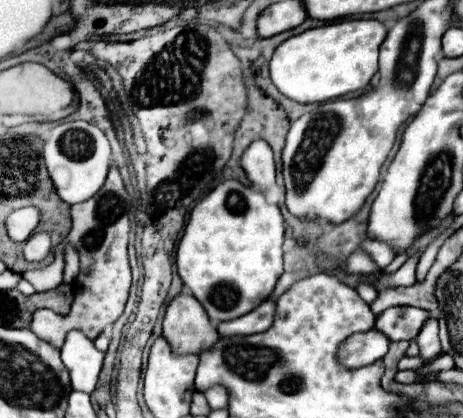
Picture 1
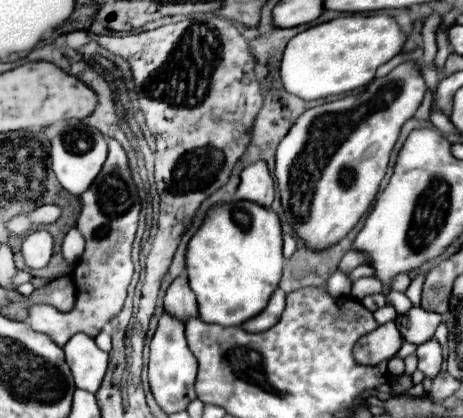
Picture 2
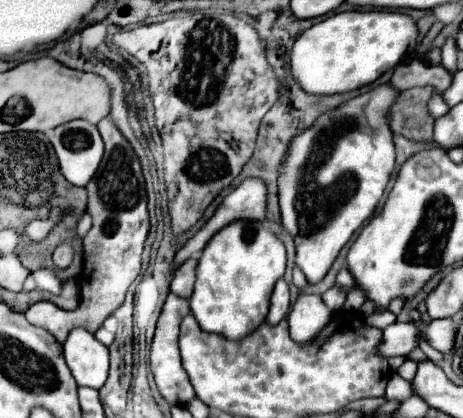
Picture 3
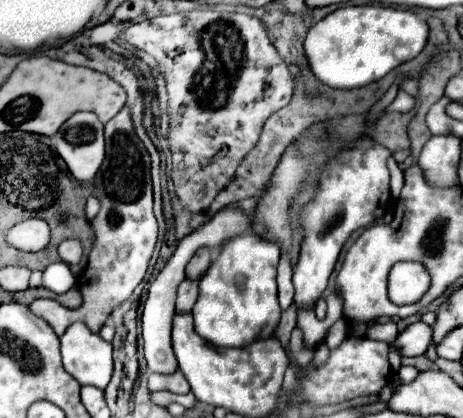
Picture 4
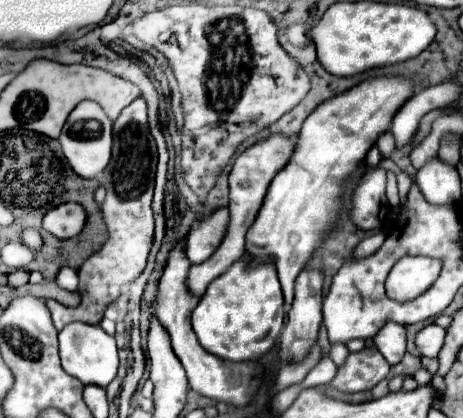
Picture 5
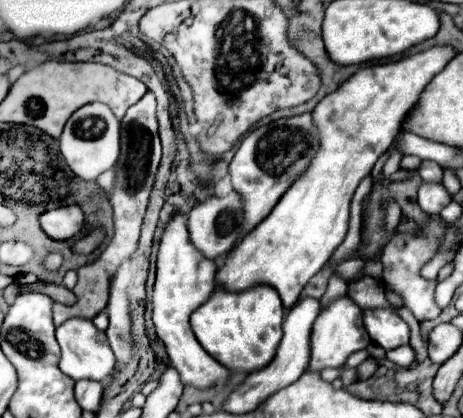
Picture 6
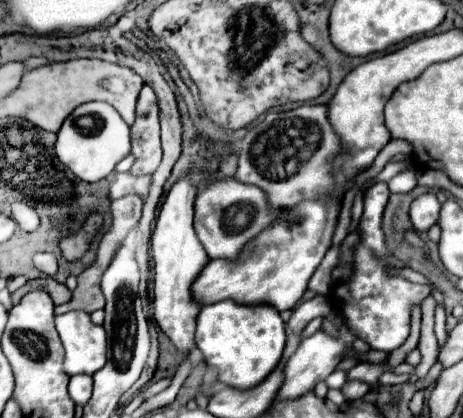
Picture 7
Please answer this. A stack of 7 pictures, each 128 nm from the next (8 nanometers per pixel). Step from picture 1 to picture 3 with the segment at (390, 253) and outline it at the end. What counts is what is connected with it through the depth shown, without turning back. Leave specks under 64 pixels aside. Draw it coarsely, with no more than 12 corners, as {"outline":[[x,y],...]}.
{"outline":[[342,268],[336,284],[348,294],[354,288],[354,278]]}

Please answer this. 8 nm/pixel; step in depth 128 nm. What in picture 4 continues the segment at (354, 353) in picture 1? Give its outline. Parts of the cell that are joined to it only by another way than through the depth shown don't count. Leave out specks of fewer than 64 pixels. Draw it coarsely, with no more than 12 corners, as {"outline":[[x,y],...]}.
{"outline":[[410,324],[394,342],[402,356],[422,356],[432,344],[432,328]]}

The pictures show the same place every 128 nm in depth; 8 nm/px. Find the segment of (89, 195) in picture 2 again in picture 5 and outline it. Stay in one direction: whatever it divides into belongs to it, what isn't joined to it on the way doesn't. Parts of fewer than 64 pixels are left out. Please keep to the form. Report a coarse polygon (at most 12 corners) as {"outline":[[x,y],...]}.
{"outline":[[138,98],[114,122],[102,174],[108,240],[78,270],[56,330],[98,324],[152,248],[157,155]]}

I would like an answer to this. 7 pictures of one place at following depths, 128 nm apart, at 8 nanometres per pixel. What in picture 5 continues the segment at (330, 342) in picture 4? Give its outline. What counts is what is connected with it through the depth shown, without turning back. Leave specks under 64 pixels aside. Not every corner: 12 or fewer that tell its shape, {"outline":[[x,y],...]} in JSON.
{"outline":[[332,344],[330,358],[337,367],[344,364],[349,354],[344,344]]}

